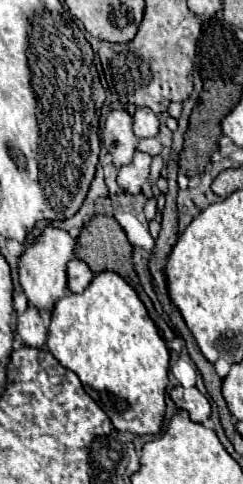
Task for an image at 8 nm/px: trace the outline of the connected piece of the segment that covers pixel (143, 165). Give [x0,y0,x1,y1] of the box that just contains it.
[117,151,151,195]

